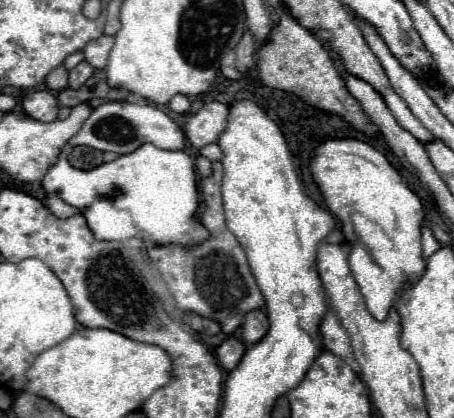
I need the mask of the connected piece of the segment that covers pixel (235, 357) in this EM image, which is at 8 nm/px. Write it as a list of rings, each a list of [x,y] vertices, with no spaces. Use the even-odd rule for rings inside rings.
[[[226,338],[220,346],[218,346],[218,350],[216,350],[216,356],[218,356],[218,362],[220,362],[220,366],[224,368],[224,370],[234,370],[236,366],[238,366],[238,362],[242,360],[242,356],[244,356],[244,350],[246,350],[246,346],[238,340],[238,338]]]

